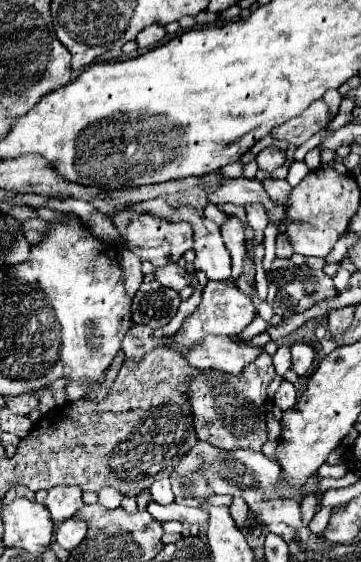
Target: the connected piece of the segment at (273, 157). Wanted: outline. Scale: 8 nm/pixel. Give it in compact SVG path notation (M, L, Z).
M265 148L261 150L257 156L255 156L257 164L261 170L267 170L267 172L273 172L277 170L279 166L283 166L285 162L285 152L283 150L277 150L277 148Z

